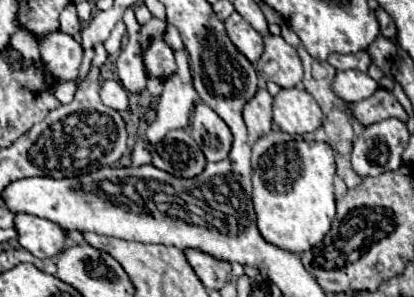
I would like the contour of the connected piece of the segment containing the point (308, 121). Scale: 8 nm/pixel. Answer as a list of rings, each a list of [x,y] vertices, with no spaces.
[[[281,89],[273,101],[273,121],[283,133],[305,135],[321,127],[321,107],[317,101],[299,89]]]

